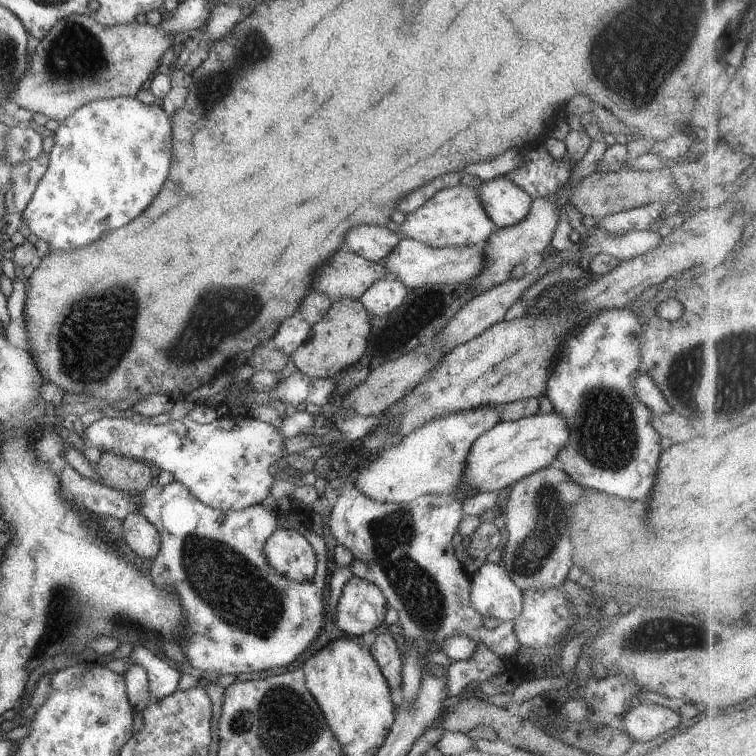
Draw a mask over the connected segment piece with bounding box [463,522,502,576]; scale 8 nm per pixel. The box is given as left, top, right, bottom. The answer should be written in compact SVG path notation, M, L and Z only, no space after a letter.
M483 522L470 536L468 555L463 566L466 572L472 576L478 572L478 568L486 563L486 557L492 550L496 550L502 540L500 530L493 522Z

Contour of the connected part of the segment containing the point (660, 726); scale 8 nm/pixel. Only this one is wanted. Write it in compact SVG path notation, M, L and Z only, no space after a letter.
M636 703L620 721L628 736L638 742L648 742L672 728L683 727L689 718L689 714L677 714L662 705Z

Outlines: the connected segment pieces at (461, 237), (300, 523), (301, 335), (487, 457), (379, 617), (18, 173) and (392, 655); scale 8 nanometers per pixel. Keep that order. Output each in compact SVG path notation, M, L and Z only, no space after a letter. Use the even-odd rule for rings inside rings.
M459 185L439 190L418 210L405 215L405 220L398 228L398 234L407 239L414 239L430 248L455 246L474 246L488 240L488 236L497 226L488 218L482 202L478 200L478 187Z
M174 480L171 483L168 483L167 485L160 485L160 484L152 484L150 485L148 488L146 488L146 490L144 490L144 492L135 494L136 497L136 504L138 504L138 512L140 512L140 514L142 514L142 516L144 516L144 518L147 518L153 525L154 528L156 528L156 530L158 530L158 534L160 534L160 540L161 540L161 544L160 544L160 548L158 551L158 554L156 555L156 558L152 560L152 562L150 562L149 564L147 564L147 567L150 571L150 578L152 578L152 580L154 580L154 584L156 584L156 586L158 586L158 588L170 588L170 590L174 590L174 592L176 592L176 596L178 596L178 598L180 598L180 604L182 604L182 610L184 610L184 612L182 612L182 614L184 614L184 616L186 616L186 622L184 622L184 630L186 630L186 632L184 632L184 634L182 634L182 636L180 636L180 638L178 638L178 640L176 640L176 644L178 644L178 646L180 646L180 648L182 649L182 652L184 653L184 655L186 656L186 660L188 662L190 662L190 664L192 666L194 666L194 668L198 668L204 672L207 672L213 676L216 675L220 675L223 674L225 676L230 676L233 674L242 674L242 673L246 673L246 672L262 672L265 670L270 670L274 669L274 668L284 668L287 667L289 664L292 664L292 662L294 662L294 660L296 660L296 658L298 658L298 656L300 656L300 654L302 654L302 652L306 652L306 650L308 650L308 648L310 648L310 644L312 644L312 642L314 642L314 640L316 640L316 638L318 638L318 634L320 634L320 630L322 630L322 626L324 626L326 622L325 620L325 609L324 609L324 586L326 586L326 578L328 578L328 548L326 548L326 542L324 542L324 538L320 535L318 535L313 529L312 529L312 523L311 523L311 516L310 516L310 512L308 510L305 510L303 508L300 508L299 506L295 506L293 507L291 510L289 510L288 512L281 512L277 507L273 508L272 510L270 508L266 508L264 506L262 506L262 504L254 504L254 506L248 506L248 508L244 508L242 510L220 510L220 509L216 509L214 507L210 507L210 506L206 506L206 504L204 504L203 502L200 502L198 500L198 498L194 498L194 495L190 492L190 490L188 490L188 488L186 488L186 486L184 486L184 484L180 484L180 482ZM278 528L282 529L294 529L297 530L300 534L302 534L302 536L304 536L304 538L306 538L306 540L308 540L308 542L310 542L310 546L312 546L312 548L315 550L316 553L316 560L318 560L317 564L316 564L316 572L314 574L314 578L312 578L312 580L310 580L310 582L296 582L294 580L290 580L290 578L286 578L286 576L284 576L284 574L280 574L280 572L278 572L278 570L274 570L274 568L272 568L272 566L270 566L266 555L263 552L263 548L264 548L264 543L266 542L266 539L270 536L270 534L274 534L274 532L276 532L276 530L278 530Z
M296 314L285 318L272 338L274 348L278 352L284 352L286 356L290 356L305 341L311 328L311 324L308 324L306 320L302 320Z
M551 411L549 414L515 421L500 421L474 442L466 458L466 486L474 488L474 495L509 488L525 476L551 466L558 452L568 444L568 438L568 424L558 412Z
M352 576L342 588L334 618L344 636L362 636L382 626L387 608L384 593L376 584Z
M42 153L34 160L26 160L12 165L10 187L12 188L15 209L22 213L28 206L38 182L49 165L49 154Z
M388 632L378 634L369 649L391 690L400 688L403 680L403 656L392 634Z

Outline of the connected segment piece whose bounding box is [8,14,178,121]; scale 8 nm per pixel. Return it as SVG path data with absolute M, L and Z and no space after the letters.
M72 14L68 18L62 18L54 28L50 29L46 38L40 40L40 44L36 46L36 50L32 54L32 66L29 62L28 70L22 74L20 82L8 96L11 110L25 108L32 113L40 112L49 119L59 121L70 118L78 108L86 106L90 102L118 97L136 97L140 88L146 84L146 80L160 66L160 59L164 56L164 52L172 44L177 45L178 43L178 39L170 36L168 32L160 30L154 24L154 20L151 19L150 23L139 24L138 21L134 21L106 28L88 16Z

